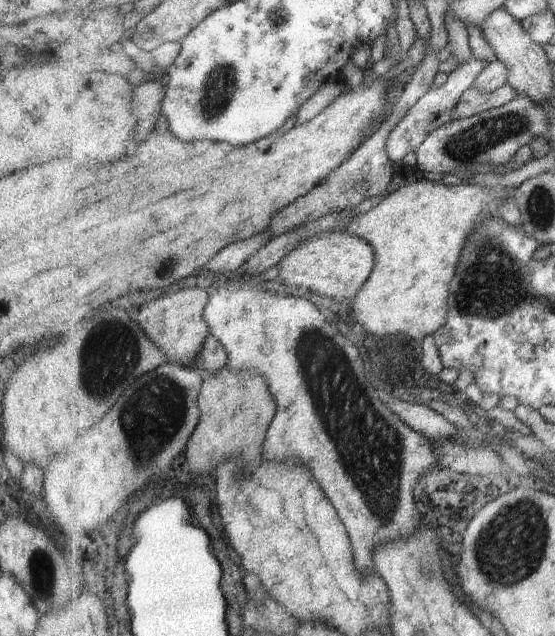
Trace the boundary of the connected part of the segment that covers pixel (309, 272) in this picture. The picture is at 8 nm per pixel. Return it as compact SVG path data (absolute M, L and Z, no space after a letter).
M343 229L320 232L301 243L278 264L279 277L275 283L316 292L321 297L329 297L334 304L343 299L355 299L359 291L374 274L374 248L358 236L350 235Z

